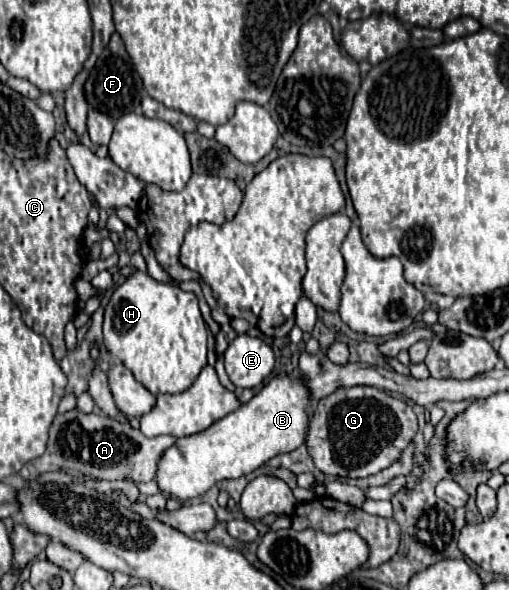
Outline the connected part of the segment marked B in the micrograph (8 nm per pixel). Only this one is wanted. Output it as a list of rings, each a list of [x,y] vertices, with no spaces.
[[[276,375],[264,389],[240,409],[214,421],[208,429],[178,439],[156,467],[158,489],[174,495],[182,501],[204,495],[214,483],[222,479],[238,479],[252,473],[278,453],[298,449],[308,431],[310,417],[306,407],[310,405],[310,393],[302,379],[290,379],[290,375]]]

